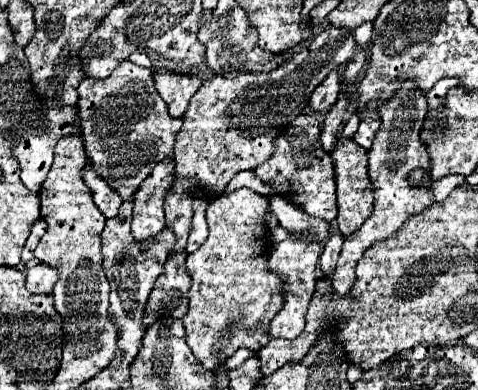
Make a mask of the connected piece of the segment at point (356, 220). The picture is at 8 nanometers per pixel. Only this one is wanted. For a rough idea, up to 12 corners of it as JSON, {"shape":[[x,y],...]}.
{"shape":[[340,135],[330,153],[338,227],[354,233],[372,213],[366,149]]}

